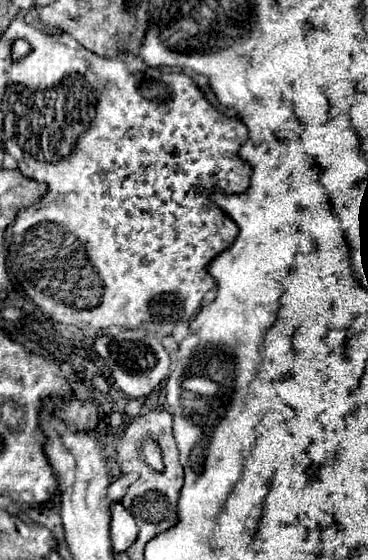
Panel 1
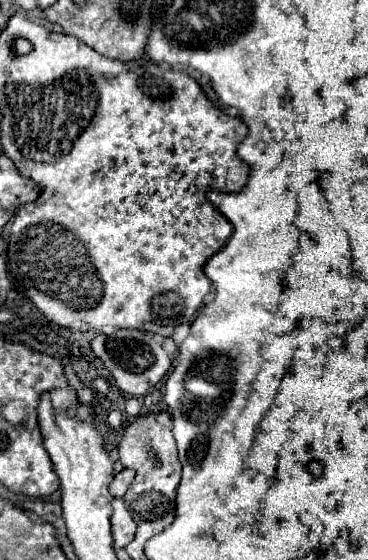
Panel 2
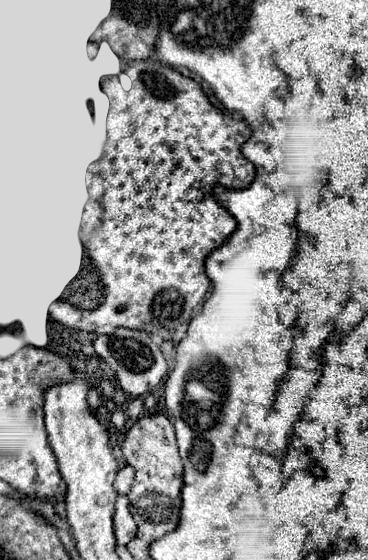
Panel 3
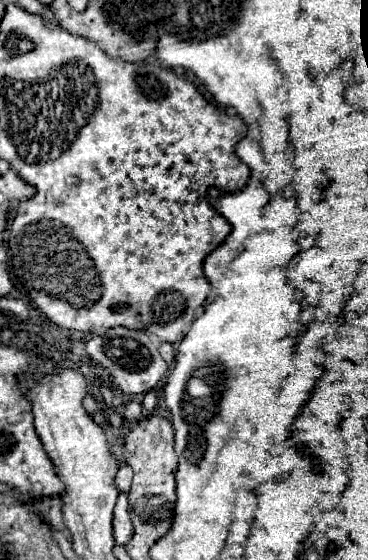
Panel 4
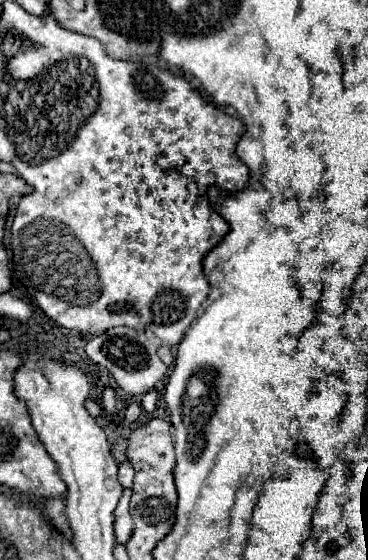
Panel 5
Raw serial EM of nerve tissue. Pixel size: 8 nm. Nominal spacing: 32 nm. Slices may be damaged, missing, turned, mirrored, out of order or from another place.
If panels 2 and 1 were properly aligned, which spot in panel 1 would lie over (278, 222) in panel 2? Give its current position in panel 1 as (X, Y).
(281, 222)

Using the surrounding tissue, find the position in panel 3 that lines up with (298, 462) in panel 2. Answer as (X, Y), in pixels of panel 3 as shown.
(299, 465)

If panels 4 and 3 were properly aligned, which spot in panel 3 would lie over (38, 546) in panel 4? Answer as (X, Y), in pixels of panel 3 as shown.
(44, 547)

